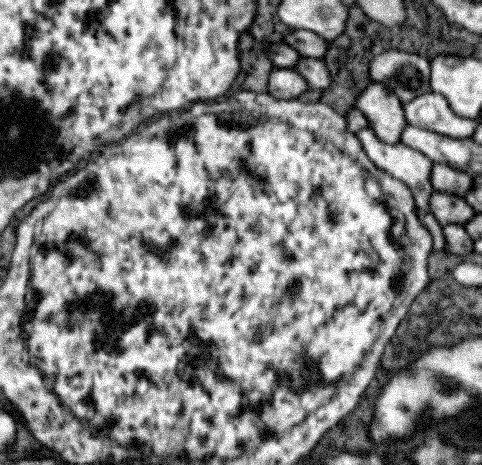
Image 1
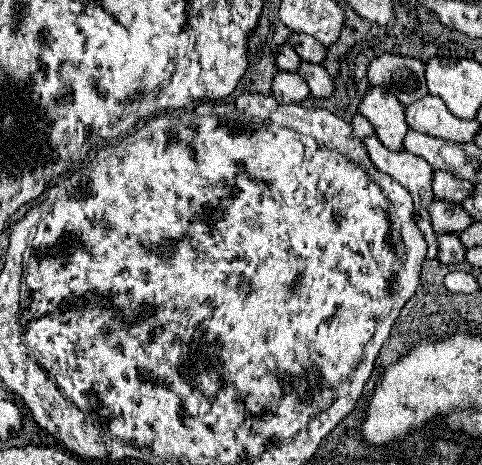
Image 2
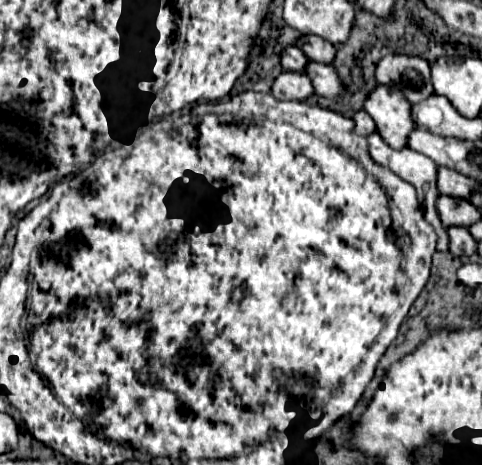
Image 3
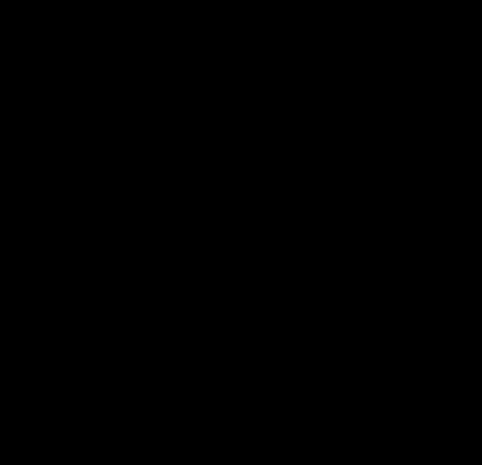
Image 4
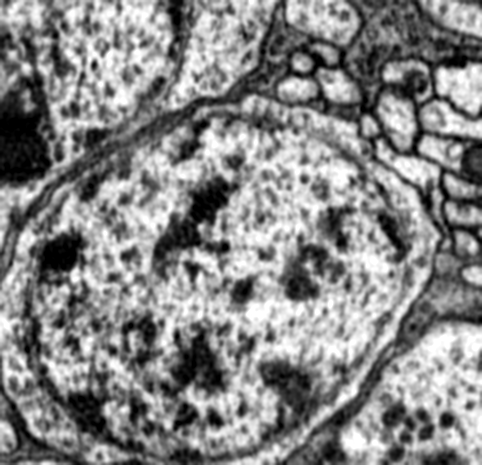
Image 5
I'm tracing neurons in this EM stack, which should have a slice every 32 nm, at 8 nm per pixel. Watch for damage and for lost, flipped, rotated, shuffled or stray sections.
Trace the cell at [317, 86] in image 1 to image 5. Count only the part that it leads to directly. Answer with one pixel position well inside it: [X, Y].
[337, 88]

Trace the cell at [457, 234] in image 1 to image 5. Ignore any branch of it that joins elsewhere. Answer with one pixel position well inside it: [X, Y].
[467, 244]

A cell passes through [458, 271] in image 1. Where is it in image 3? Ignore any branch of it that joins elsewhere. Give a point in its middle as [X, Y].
[470, 275]

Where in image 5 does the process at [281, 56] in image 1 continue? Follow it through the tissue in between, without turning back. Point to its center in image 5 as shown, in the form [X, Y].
[301, 63]

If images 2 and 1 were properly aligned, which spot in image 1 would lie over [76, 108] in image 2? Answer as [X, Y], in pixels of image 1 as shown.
[80, 119]

